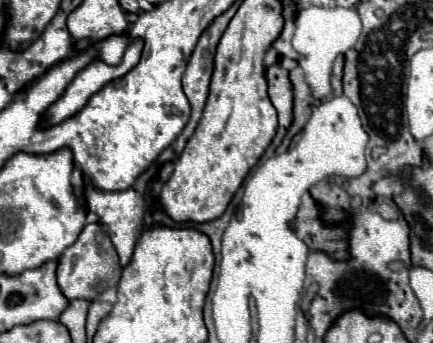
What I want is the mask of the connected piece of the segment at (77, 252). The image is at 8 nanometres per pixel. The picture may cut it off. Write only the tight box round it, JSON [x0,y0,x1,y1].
[57,223,119,301]

